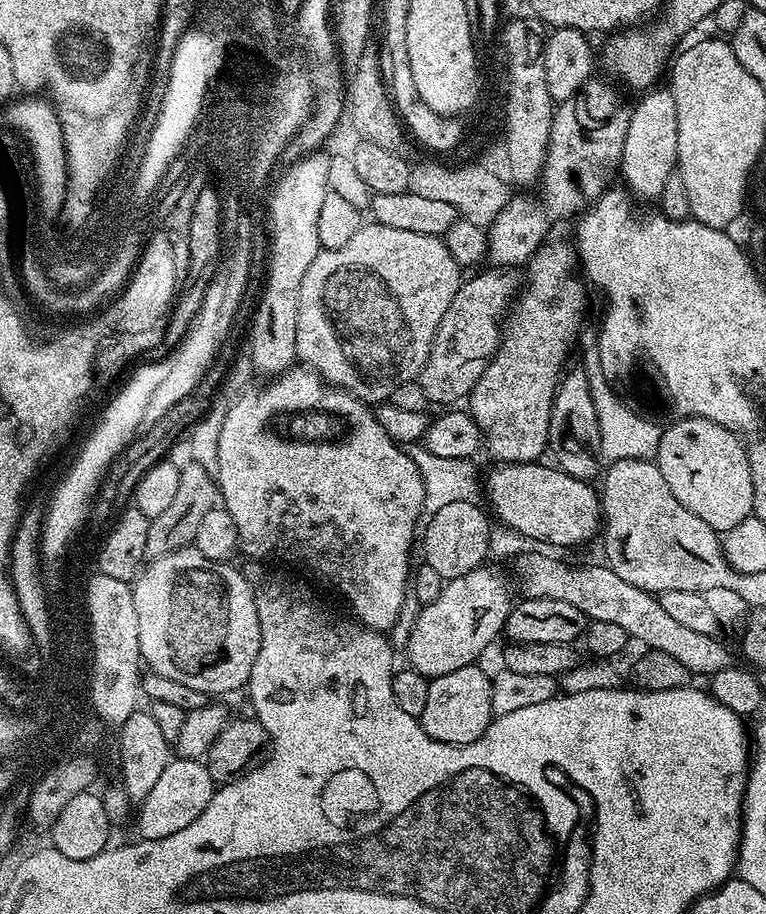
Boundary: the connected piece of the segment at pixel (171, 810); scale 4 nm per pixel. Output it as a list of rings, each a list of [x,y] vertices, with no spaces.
[[[179,758],[169,759],[166,770],[162,770],[158,782],[146,794],[144,800],[139,801],[140,817],[136,824],[140,827],[140,836],[145,840],[161,840],[170,838],[170,834],[178,834],[185,826],[190,826],[202,810],[210,802],[214,791],[214,781],[208,773],[207,763],[199,760],[181,760]]]

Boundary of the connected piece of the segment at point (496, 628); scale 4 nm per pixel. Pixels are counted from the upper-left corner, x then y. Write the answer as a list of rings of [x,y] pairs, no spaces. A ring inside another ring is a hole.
[[[481,566],[445,583],[442,594],[434,602],[419,609],[412,633],[408,636],[407,663],[423,676],[450,674],[450,670],[462,670],[462,666],[477,663],[480,655],[491,646],[504,631],[504,623],[514,603],[508,593],[508,584],[496,568]]]

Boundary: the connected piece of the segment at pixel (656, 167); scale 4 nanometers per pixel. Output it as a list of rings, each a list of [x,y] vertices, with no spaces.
[[[664,86],[653,87],[651,90],[645,91],[644,96],[637,102],[633,108],[630,108],[630,115],[628,117],[628,129],[626,130],[626,142],[622,146],[622,154],[620,155],[620,162],[618,165],[618,176],[622,181],[623,187],[637,201],[652,200],[652,202],[659,201],[662,194],[662,186],[666,186],[666,178],[670,178],[672,172],[677,171],[678,165],[676,159],[678,158],[678,114],[674,106],[674,94],[671,87]]]

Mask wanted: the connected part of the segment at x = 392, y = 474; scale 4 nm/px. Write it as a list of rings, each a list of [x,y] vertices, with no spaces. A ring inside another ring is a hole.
[[[293,366],[286,372],[281,372],[279,376],[269,379],[265,388],[260,388],[257,392],[248,392],[245,396],[240,396],[232,405],[227,405],[226,415],[222,422],[222,430],[218,436],[218,454],[216,455],[216,467],[214,475],[218,485],[218,496],[222,501],[222,507],[234,518],[234,526],[238,526],[238,538],[240,539],[239,551],[245,552],[252,560],[281,560],[284,564],[301,564],[304,568],[309,568],[316,576],[321,576],[328,584],[333,584],[342,595],[348,599],[348,604],[352,607],[351,615],[368,628],[374,628],[377,632],[387,633],[388,628],[396,624],[396,619],[400,616],[400,611],[404,608],[404,595],[407,597],[410,592],[410,568],[408,572],[408,555],[412,552],[412,539],[417,539],[418,525],[422,520],[424,512],[424,487],[422,486],[422,474],[418,474],[418,466],[408,457],[407,451],[401,445],[394,443],[390,434],[382,430],[376,421],[376,413],[363,400],[353,396],[352,393],[332,387],[325,382],[311,367]],[[336,404],[344,404],[344,412],[348,415],[344,417],[343,423],[352,427],[352,433],[340,438],[340,448],[332,448],[332,456],[272,456],[276,452],[275,431],[267,432],[268,419],[275,412],[288,412],[287,414],[299,414],[302,412],[330,412],[332,413]]]

